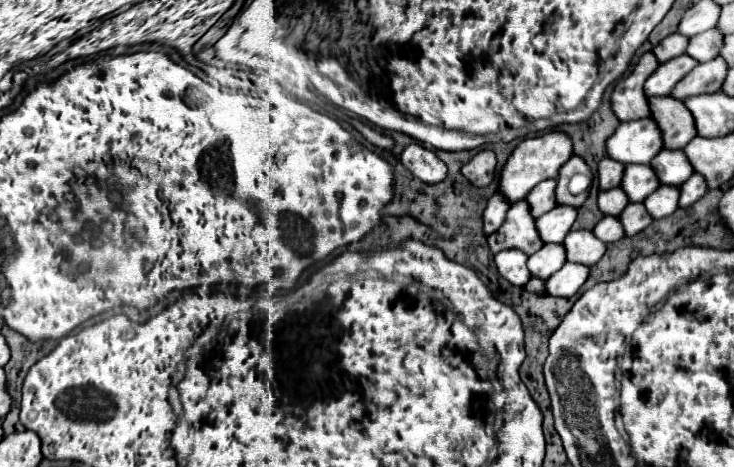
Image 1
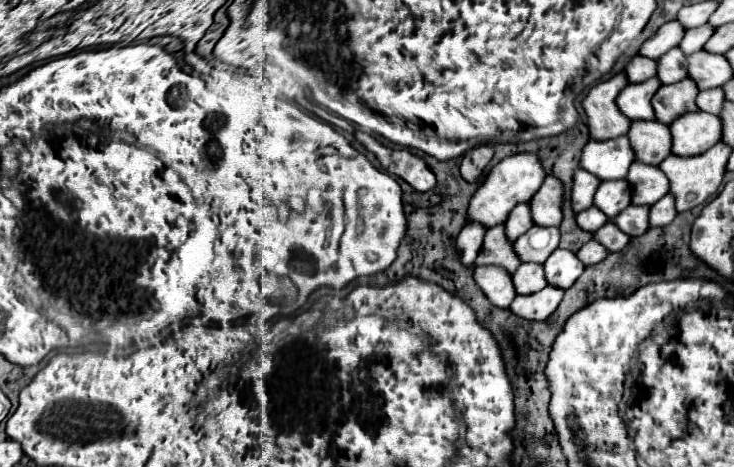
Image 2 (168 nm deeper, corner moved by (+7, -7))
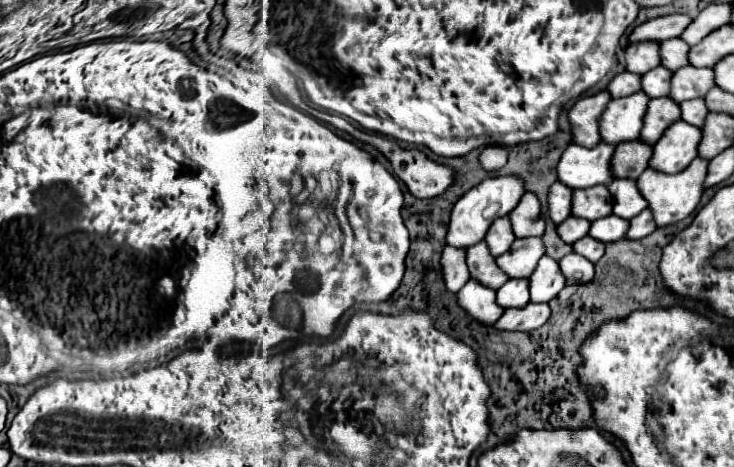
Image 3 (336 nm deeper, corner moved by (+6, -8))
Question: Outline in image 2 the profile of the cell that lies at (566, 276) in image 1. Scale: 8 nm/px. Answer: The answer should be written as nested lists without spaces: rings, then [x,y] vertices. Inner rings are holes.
[[[545,287],[529,297],[515,297],[513,303],[509,305],[509,311],[521,319],[527,321],[545,321],[561,303],[565,291]]]

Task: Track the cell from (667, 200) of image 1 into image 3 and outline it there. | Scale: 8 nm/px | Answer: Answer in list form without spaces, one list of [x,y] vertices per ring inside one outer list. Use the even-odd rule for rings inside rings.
[[[610,214],[598,222],[592,222],[592,228],[588,234],[602,242],[616,242],[626,238],[626,226],[630,226],[626,218],[618,218],[616,214]]]

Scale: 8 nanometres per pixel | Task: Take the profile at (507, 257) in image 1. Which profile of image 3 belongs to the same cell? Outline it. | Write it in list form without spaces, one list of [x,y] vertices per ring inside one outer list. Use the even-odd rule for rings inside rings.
[[[470,278],[458,292],[458,304],[482,324],[494,324],[504,312],[502,306],[494,302],[494,294],[496,290],[490,290],[488,286],[482,286],[474,282],[474,278]]]

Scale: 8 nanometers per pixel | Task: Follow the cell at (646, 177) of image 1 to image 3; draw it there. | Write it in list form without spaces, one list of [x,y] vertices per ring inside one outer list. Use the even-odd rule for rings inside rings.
[[[590,186],[584,190],[574,190],[572,216],[586,218],[590,222],[612,214],[612,198],[606,186]]]

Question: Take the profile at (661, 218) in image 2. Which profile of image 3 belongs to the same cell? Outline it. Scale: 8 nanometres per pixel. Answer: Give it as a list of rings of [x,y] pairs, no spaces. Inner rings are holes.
[[[642,210],[642,214],[634,216],[630,220],[630,230],[628,230],[628,236],[630,240],[642,240],[646,238],[650,232],[654,232],[658,226],[654,226],[654,218],[650,218],[650,210]]]

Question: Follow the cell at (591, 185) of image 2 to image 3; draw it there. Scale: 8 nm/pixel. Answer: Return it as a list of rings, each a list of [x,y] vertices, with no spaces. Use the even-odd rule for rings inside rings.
[[[556,182],[550,188],[550,196],[548,196],[550,218],[556,224],[564,222],[570,216],[570,194],[574,194],[574,190],[570,190],[570,186],[562,186],[562,182]]]

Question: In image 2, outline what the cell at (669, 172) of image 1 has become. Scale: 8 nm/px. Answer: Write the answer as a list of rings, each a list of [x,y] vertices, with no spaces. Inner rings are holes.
[[[633,163],[625,179],[633,191],[631,193],[633,205],[653,205],[663,195],[667,195],[667,189],[669,189],[669,181],[665,181],[665,175],[661,175],[661,169],[651,165]]]

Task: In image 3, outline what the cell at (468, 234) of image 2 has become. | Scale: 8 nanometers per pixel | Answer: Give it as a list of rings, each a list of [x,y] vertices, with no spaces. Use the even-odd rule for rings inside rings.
[[[446,246],[440,258],[440,264],[442,264],[446,288],[450,292],[458,292],[470,280],[470,272],[466,270],[466,250]]]

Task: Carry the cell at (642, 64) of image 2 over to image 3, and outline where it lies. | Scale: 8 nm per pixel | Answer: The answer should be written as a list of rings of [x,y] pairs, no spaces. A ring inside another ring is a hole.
[[[626,70],[626,72],[618,74],[618,76],[608,84],[608,92],[612,94],[612,98],[622,98],[622,96],[634,94],[634,92],[642,90],[640,80],[642,80],[642,74],[630,74],[630,72]]]

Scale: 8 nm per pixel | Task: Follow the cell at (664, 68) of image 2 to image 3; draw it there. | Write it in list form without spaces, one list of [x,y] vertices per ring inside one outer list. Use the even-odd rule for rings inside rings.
[[[656,66],[654,70],[650,70],[650,72],[646,72],[646,74],[642,76],[642,90],[644,90],[650,98],[668,96],[672,74],[674,74],[674,72],[664,70],[664,66]]]

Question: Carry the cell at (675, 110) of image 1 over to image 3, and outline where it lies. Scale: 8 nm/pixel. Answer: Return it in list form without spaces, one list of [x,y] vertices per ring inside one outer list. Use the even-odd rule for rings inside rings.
[[[642,140],[636,142],[622,142],[622,146],[616,148],[616,154],[612,158],[612,172],[616,178],[638,178],[642,170],[648,168],[648,158],[654,152],[652,144],[646,144]]]

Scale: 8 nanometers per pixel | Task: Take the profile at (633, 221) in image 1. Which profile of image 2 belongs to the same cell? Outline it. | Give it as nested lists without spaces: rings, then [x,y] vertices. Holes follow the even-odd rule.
[[[607,221],[599,231],[593,233],[593,239],[601,243],[609,253],[617,253],[629,243],[631,237],[625,237],[625,233],[621,233],[611,221]]]

